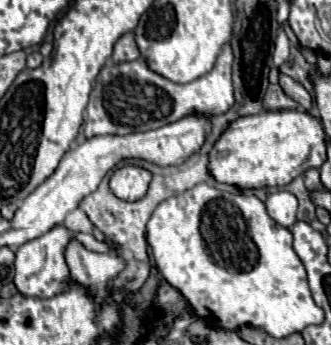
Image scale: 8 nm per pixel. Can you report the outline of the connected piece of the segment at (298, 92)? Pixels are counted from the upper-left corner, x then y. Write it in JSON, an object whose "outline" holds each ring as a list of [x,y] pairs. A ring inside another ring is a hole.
{"outline":[[[280,74],[280,86],[282,86],[282,90],[286,92],[286,96],[290,96],[292,100],[296,100],[306,112],[310,112],[312,110],[312,102],[310,102],[310,94],[306,92],[306,88],[302,86],[302,84],[298,84],[296,80],[292,80],[290,76],[284,76],[284,74]]]}

